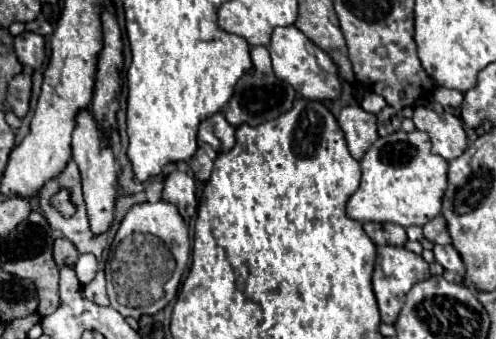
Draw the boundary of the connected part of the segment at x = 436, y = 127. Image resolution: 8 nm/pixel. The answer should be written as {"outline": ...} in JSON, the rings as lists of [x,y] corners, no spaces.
{"outline":[[[417,106],[413,114],[413,122],[417,130],[423,130],[429,134],[433,142],[433,152],[443,156],[447,162],[453,158],[459,158],[465,152],[467,136],[465,136],[461,118],[449,112],[437,114],[431,108]]]}

